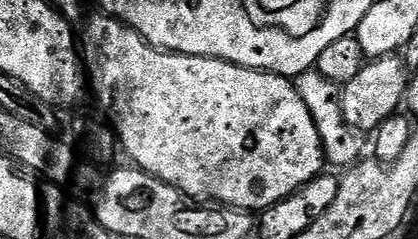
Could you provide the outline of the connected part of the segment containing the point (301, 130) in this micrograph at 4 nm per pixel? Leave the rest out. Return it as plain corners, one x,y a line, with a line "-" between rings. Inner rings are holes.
111,16
92,18
84,26
84,31
78,34
78,49
82,55
86,77
90,83
91,93
96,93
100,106
108,110
111,125
116,131
119,145
133,158
139,169
160,178
166,184
177,186
184,194
197,200
220,202
223,206
233,206
249,212
263,212
274,204
286,200
298,188
308,182
313,182
318,175
325,173
326,159
323,142
319,138
318,128
315,127
314,116
297,92
295,85
289,79
281,78
279,74
267,74
265,70
251,70
245,66
235,66
232,62
223,62
217,58
199,58
189,54
172,54
169,50
159,50
150,45
137,30
132,30
125,22
119,22

